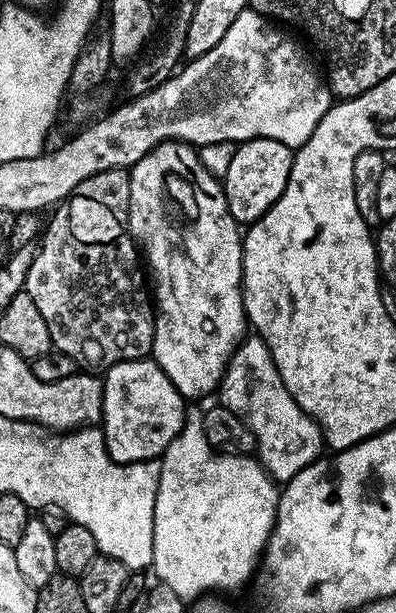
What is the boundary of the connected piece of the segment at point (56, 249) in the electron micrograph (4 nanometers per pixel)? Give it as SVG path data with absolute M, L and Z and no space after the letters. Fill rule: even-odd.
M106 169L102 173L94 173L94 177L86 177L86 181L82 181L82 185L78 185L51 212L52 220L47 220L42 238L35 248L33 264L26 274L24 290L34 305L38 305L38 313L42 313L42 318L46 320L53 348L66 353L66 357L74 357L77 368L92 373L107 372L108 368L127 359L147 359L154 345L154 303L146 286L137 244L128 230L128 176L129 172L124 169Z

